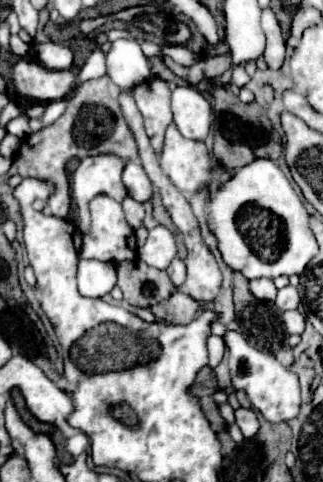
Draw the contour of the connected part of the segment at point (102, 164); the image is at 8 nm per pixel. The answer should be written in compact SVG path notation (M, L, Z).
M114 154L88 156L78 164L72 174L72 198L78 204L78 230L82 234L90 232L88 202L94 196L106 194L118 202L126 198L126 186L122 184L124 166L126 162Z

